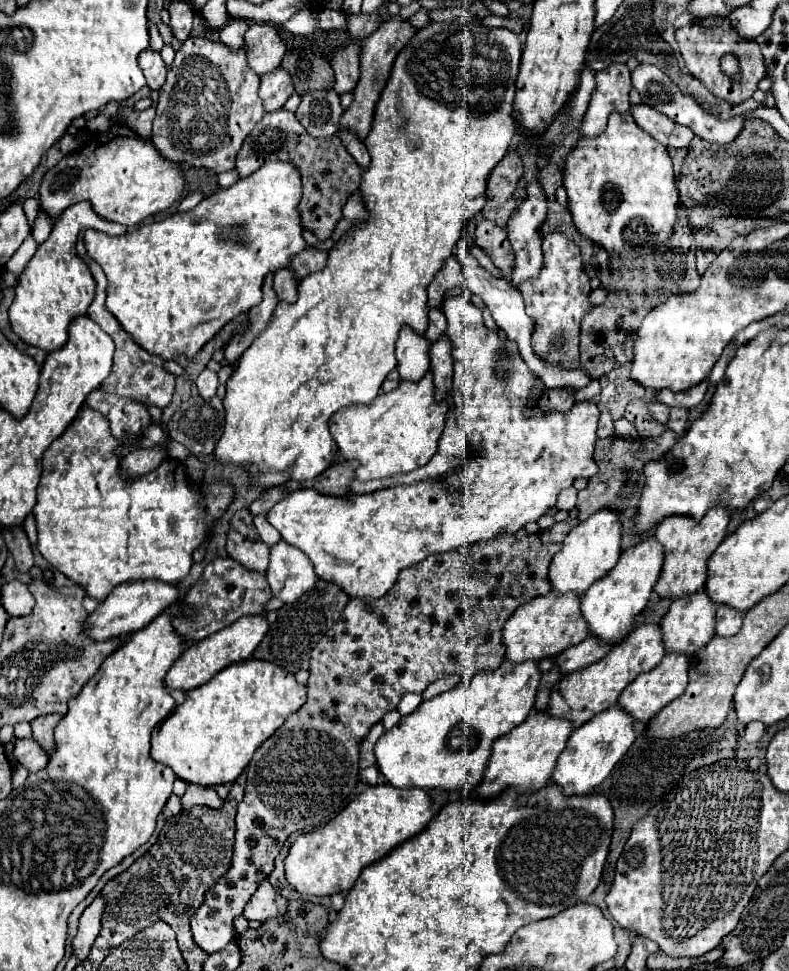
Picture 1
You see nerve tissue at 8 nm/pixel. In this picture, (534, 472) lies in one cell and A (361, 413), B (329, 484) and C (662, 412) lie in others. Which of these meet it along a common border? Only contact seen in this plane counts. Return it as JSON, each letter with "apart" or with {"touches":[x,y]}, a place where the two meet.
{"A":{"touches":[452,399]},"B":{"touches":[327,494]},"C":"apart"}

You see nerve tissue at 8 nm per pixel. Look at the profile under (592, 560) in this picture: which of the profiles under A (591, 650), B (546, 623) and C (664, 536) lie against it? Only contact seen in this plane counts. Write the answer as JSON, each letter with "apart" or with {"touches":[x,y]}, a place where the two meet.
{"A":"apart","B":{"touches":[566,592]},"C":"apart"}

